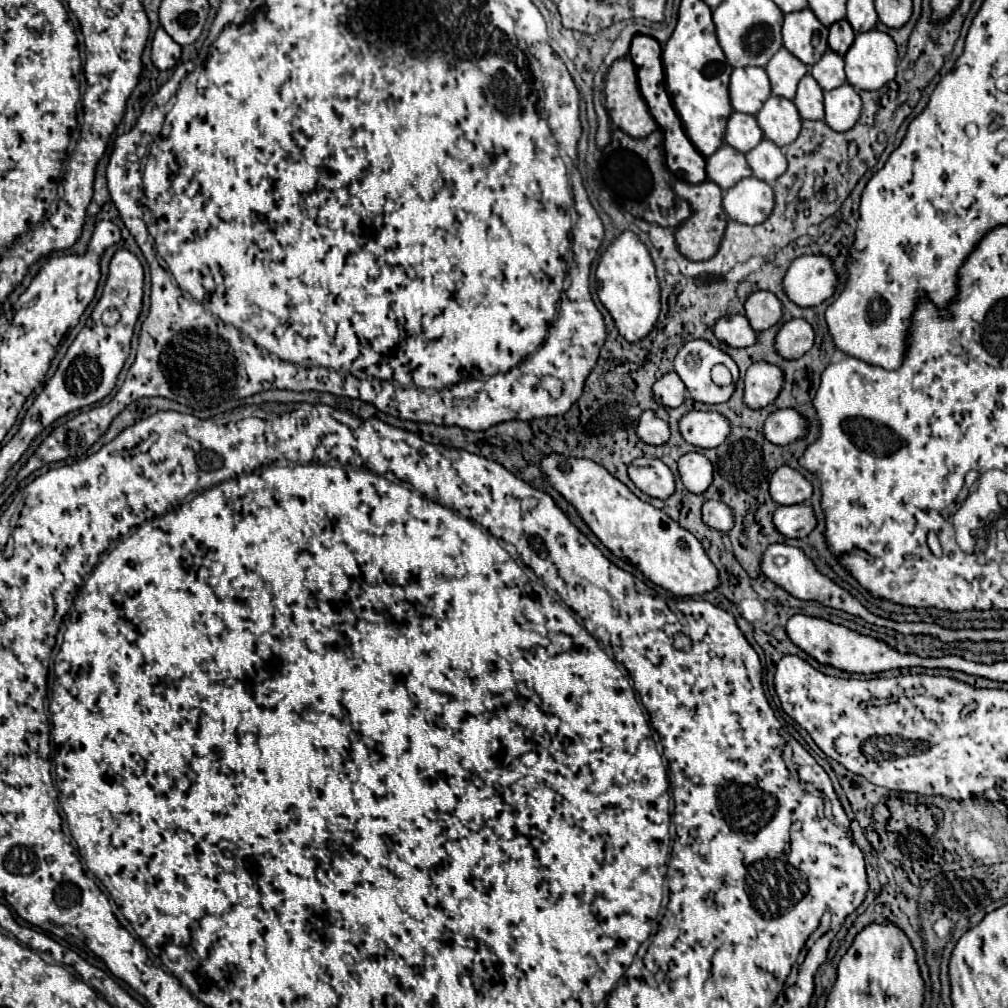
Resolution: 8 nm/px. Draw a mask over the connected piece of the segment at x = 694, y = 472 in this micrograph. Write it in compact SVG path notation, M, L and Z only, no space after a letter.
M689 452L679 460L679 474L683 484L693 494L703 494L713 482L713 466L701 452Z

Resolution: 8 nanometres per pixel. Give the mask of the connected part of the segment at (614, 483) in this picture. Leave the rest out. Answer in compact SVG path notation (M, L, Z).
M561 454L545 456L541 472L547 482L571 502L593 534L617 558L627 558L651 582L675 596L697 596L719 586L719 572L705 554L701 542L671 520L665 512L639 500L623 482L611 476L601 464L583 458L565 458Z

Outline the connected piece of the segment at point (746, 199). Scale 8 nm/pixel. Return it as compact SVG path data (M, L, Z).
M743 178L723 194L723 208L731 220L741 224L761 224L775 206L773 188L759 178Z

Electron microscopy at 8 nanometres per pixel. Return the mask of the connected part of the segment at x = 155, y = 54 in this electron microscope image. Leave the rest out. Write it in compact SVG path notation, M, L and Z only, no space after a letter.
M159 28L153 38L153 52L151 52L153 64L159 70L169 70L177 66L179 58L181 58L181 46L163 28Z

